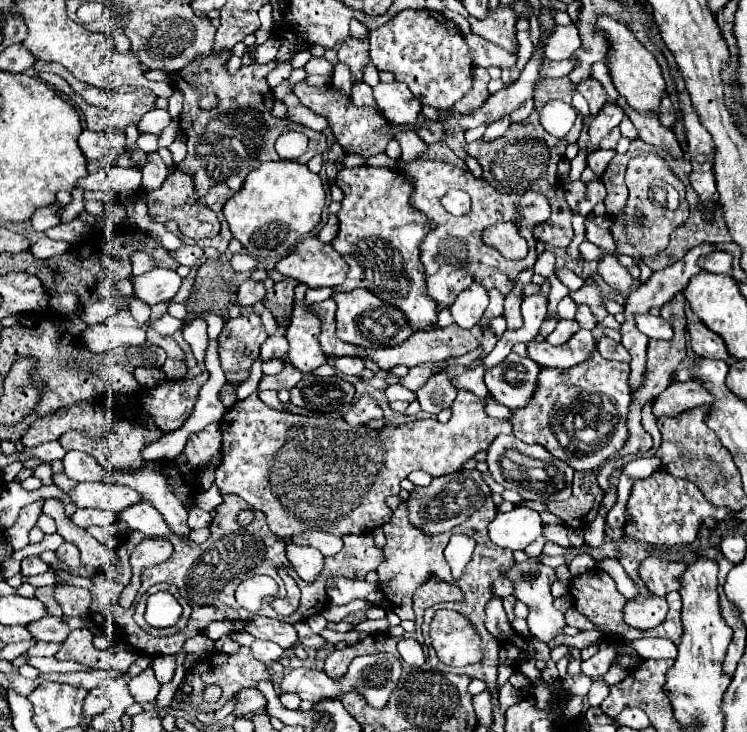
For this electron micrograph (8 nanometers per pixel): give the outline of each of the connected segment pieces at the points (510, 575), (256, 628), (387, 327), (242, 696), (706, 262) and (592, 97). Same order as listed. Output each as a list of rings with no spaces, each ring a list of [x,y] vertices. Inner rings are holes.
[[[527,560],[527,562],[515,562],[507,572],[505,578],[513,582],[513,596],[527,604],[529,608],[529,616],[527,616],[527,626],[531,630],[531,634],[535,634],[539,640],[543,642],[551,642],[559,630],[565,626],[565,618],[563,612],[559,612],[557,608],[553,608],[553,596],[551,596],[551,584],[557,580],[557,574],[553,568],[535,562],[535,560]]]
[[[253,616],[251,620],[247,620],[245,630],[255,638],[275,642],[281,648],[291,648],[299,640],[293,624],[285,624],[281,620],[265,618],[265,616]]]
[[[357,288],[353,292],[333,292],[331,298],[337,304],[337,336],[343,342],[365,348],[397,346],[413,334],[413,328],[409,326],[409,322],[405,322],[405,316],[395,306],[389,306],[389,302],[381,302],[381,298],[365,288]]]
[[[243,688],[239,690],[239,700],[235,706],[235,716],[249,716],[259,710],[265,710],[267,698],[257,688]]]
[[[713,252],[701,258],[701,270],[713,274],[729,274],[731,272],[731,254],[727,252]]]
[[[587,78],[585,82],[581,82],[577,86],[577,90],[581,92],[581,96],[589,102],[589,110],[591,110],[591,116],[599,114],[599,110],[603,108],[607,96],[605,96],[605,90],[601,86],[601,82],[597,82],[595,78]]]

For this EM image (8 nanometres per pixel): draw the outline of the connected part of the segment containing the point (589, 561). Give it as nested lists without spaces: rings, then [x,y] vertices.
[[[583,554],[583,556],[575,556],[573,562],[571,562],[571,574],[577,576],[581,572],[587,572],[589,568],[595,566],[595,560],[589,556],[589,554]]]

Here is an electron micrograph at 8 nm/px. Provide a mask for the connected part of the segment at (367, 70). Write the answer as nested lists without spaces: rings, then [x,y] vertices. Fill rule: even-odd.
[[[371,61],[364,66],[364,82],[371,87],[380,82],[379,71]]]

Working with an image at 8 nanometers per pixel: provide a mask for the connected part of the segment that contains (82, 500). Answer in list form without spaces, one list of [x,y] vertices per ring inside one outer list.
[[[79,482],[67,490],[67,500],[77,508],[101,508],[109,512],[121,512],[135,502],[141,502],[141,494],[129,490],[129,486],[117,486],[109,482]]]

